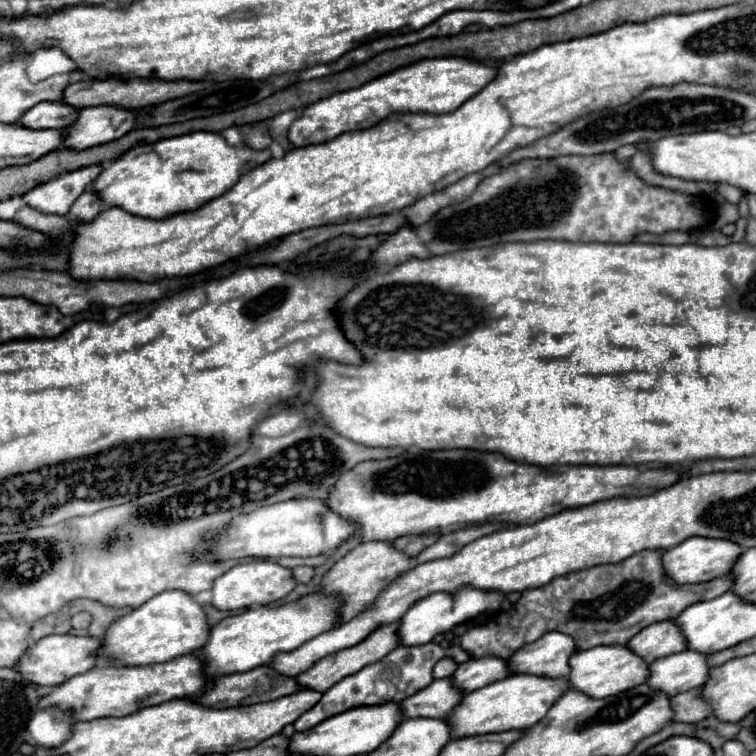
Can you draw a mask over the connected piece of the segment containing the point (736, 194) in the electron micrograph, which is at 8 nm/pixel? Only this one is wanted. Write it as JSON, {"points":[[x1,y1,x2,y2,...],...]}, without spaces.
{"points":[[717,184,717,192,719,192,727,202,731,202,731,204,739,204,739,200,741,200,741,196,743,196,743,192,741,192,739,188,729,186,729,184]]}

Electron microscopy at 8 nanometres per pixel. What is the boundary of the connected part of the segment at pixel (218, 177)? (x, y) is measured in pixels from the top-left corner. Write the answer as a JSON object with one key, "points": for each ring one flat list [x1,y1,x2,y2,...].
{"points":[[193,132,185,136,175,136,175,138,165,138,159,142,141,144,131,150,127,150,121,158,109,164,97,180,93,182,93,190,101,196,101,200,107,206,121,206,123,210,135,214,135,216,145,216,145,218,167,218,173,214,197,210,205,202,225,194,243,174,243,170,249,170,253,166,259,166,271,158,269,150,253,150,249,146,229,146,225,138,219,132]]}

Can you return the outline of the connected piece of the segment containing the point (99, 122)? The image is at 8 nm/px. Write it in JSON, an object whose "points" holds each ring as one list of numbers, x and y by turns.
{"points":[[95,106,79,110,75,122,67,126,67,136,63,146,73,150,85,150,91,146,107,144,131,132,137,126,135,114,131,110,115,106]]}

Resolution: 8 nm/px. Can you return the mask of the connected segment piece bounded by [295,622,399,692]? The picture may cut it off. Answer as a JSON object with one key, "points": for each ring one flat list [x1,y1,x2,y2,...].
{"points":[[399,622,389,624,389,626,379,626,379,628,377,628,375,632,371,632,361,644,351,646,351,648,345,648,345,650,339,650,339,652,335,652,335,654,331,654,331,656,321,658,321,660,319,660,317,664,313,664,307,672,299,674,299,676,295,678,295,682,299,684,299,688,307,688,307,690,315,690,315,692,327,692,333,684,337,684,339,680,343,680,345,676,351,676,351,674,359,672,361,668,379,662,379,660,385,658,391,650,395,650,395,648,399,646,397,628,399,628]]}

